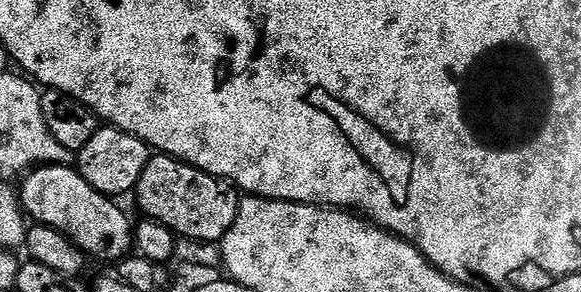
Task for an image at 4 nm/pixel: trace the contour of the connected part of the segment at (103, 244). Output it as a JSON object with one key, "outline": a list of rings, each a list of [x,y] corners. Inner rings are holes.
{"outline":[[[42,165],[29,170],[19,185],[19,200],[34,222],[55,227],[71,243],[85,252],[86,258],[120,262],[134,248],[134,222],[120,209],[114,198],[95,191],[76,168],[67,165]],[[21,185],[21,189],[20,189]],[[33,217],[34,218],[33,218]]]}

